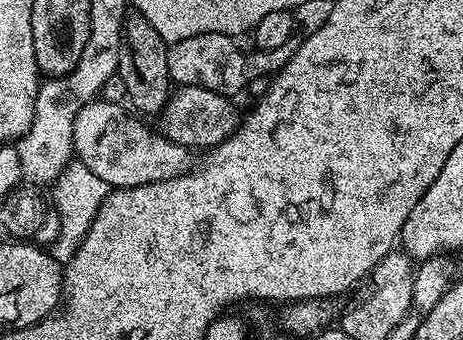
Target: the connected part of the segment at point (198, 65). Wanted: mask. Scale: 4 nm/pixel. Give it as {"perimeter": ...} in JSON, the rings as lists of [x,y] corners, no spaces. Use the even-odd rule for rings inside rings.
{"perimeter":[[[197,34],[193,38],[185,38],[170,45],[167,50],[169,58],[169,74],[172,81],[179,86],[201,86],[205,90],[220,92],[222,96],[234,97],[234,92],[239,92],[248,87],[256,75],[264,71],[270,60],[285,62],[293,51],[291,44],[281,46],[277,50],[270,52],[256,51],[252,60],[247,60],[247,56],[238,48],[236,41],[225,34]]]}

